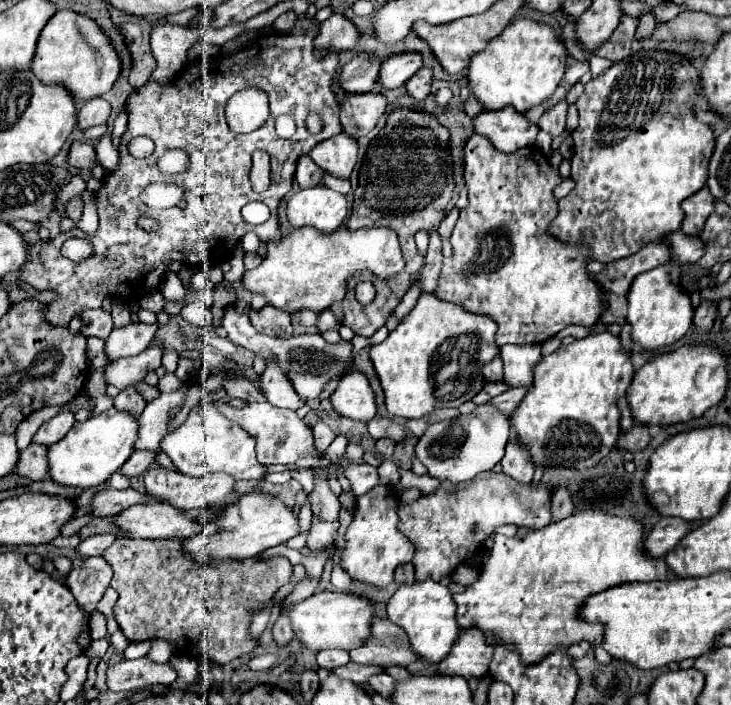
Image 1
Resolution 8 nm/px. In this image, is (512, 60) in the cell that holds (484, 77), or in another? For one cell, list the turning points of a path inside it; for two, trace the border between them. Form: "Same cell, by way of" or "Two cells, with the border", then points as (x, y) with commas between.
Same cell, by way of (501, 77)

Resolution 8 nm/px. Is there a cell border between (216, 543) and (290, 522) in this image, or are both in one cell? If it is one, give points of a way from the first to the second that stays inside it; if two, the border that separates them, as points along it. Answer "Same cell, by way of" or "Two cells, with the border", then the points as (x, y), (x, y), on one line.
Same cell, by way of (253, 535)

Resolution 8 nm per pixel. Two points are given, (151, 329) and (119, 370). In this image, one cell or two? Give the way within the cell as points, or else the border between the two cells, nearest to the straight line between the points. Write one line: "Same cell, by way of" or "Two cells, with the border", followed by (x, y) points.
Two cells, with the border (114, 361), (127, 356), (136, 356), (137, 354), (144, 352), (145, 348), (148, 348), (153, 343)

